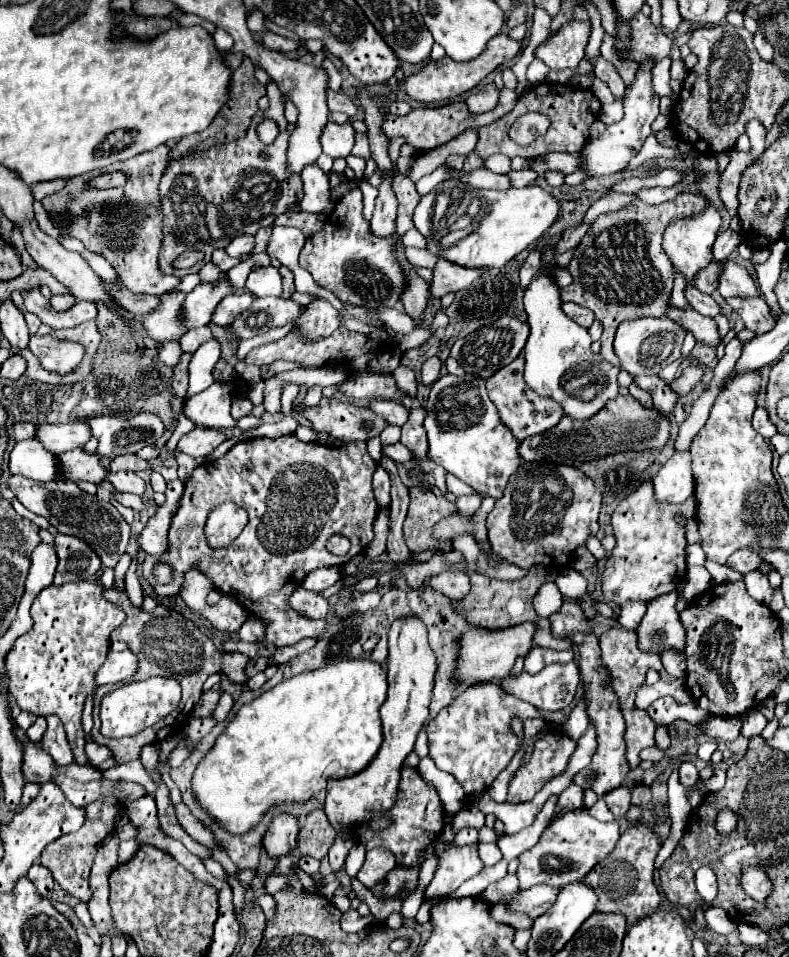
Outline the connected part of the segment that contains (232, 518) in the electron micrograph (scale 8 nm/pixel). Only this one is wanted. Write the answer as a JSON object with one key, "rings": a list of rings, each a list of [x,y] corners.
{"rings":[[[233,502],[219,504],[205,524],[205,536],[211,548],[227,548],[247,526],[247,512]]]}

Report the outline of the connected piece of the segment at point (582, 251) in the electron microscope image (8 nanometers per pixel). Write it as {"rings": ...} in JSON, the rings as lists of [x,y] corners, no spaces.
{"rings":[[[689,192],[677,194],[673,200],[657,206],[635,200],[619,212],[597,216],[587,236],[575,248],[575,256],[567,266],[573,276],[573,284],[561,290],[561,300],[589,308],[603,324],[601,356],[607,362],[619,366],[619,358],[613,352],[613,338],[619,322],[641,316],[665,316],[673,288],[673,266],[661,248],[663,230],[679,216],[693,216],[703,208],[705,198]]]}

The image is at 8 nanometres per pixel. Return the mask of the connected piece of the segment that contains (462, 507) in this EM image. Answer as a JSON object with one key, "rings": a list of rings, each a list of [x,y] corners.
{"rings":[[[465,495],[457,497],[455,505],[462,516],[470,516],[479,509],[481,499],[477,495]]]}

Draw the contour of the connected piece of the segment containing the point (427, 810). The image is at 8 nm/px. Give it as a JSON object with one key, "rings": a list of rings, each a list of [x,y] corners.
{"rings":[[[403,766],[403,770],[401,770],[397,802],[389,812],[385,812],[385,816],[393,818],[393,824],[387,830],[373,832],[367,826],[367,822],[363,822],[361,826],[355,826],[355,832],[359,832],[359,842],[363,842],[367,846],[367,850],[383,846],[383,848],[391,850],[397,858],[397,864],[403,864],[403,866],[415,866],[419,862],[419,854],[431,842],[435,842],[439,838],[443,824],[445,824],[445,812],[443,812],[443,804],[439,800],[437,790],[431,784],[427,784],[415,768],[409,768],[409,766]]]}

